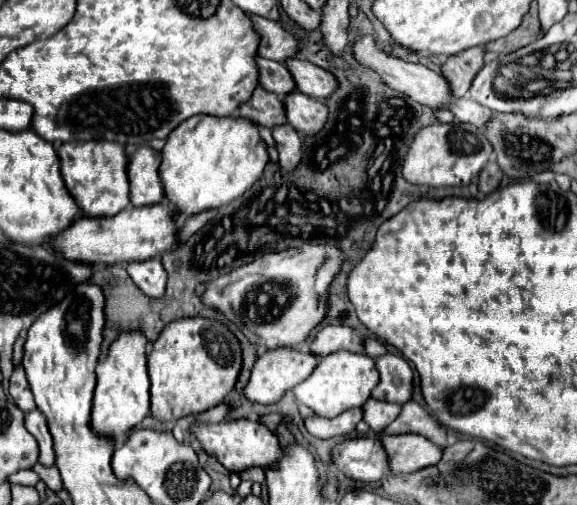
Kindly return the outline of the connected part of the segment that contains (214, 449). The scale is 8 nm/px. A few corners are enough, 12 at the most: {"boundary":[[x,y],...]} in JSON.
{"boundary":[[258,420],[192,426],[226,470],[276,468],[284,450]]}

